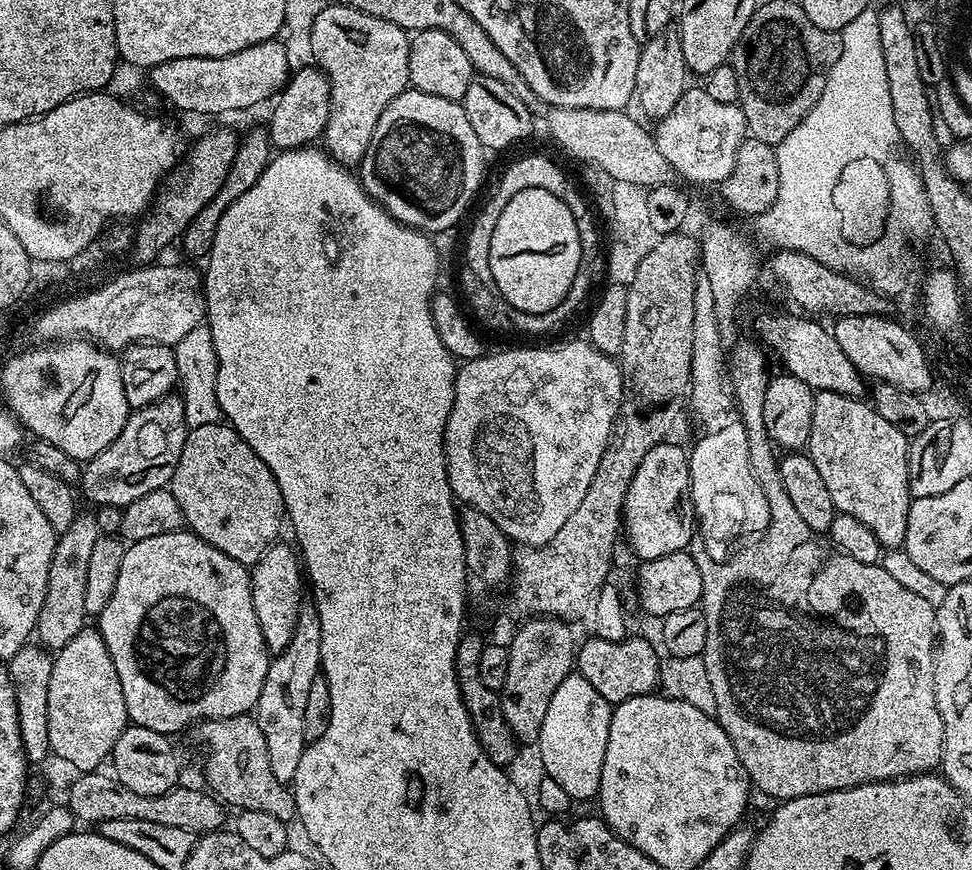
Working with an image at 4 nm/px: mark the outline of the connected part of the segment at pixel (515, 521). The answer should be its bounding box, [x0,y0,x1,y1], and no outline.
[444,339,624,546]

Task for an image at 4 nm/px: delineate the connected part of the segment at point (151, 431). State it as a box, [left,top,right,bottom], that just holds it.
[78,394,188,510]

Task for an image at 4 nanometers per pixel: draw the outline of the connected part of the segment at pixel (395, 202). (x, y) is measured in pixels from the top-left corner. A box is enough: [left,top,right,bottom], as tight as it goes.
[358,90,486,234]

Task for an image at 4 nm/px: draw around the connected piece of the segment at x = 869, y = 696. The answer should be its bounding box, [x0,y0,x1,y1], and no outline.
[694,342,944,802]

